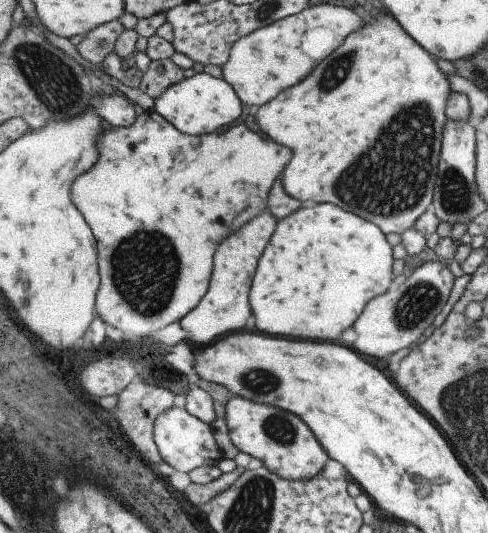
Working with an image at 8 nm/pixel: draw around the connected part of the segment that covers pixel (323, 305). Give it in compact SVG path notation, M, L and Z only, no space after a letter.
M318 203L304 206L295 214L281 219L278 224L278 231L271 239L270 246L267 247L266 254L263 255L262 262L258 268L258 274L254 278L253 291L251 291L250 299L253 308L255 308L256 326L259 330L267 332L273 336L289 336L289 338L301 338L301 340L333 340L337 342L347 328L355 326L355 322L361 318L361 314L365 312L365 308L373 299L379 298L395 286L393 283L395 276L395 250L389 240L389 236L383 229L357 214L348 211L346 208L333 203Z

